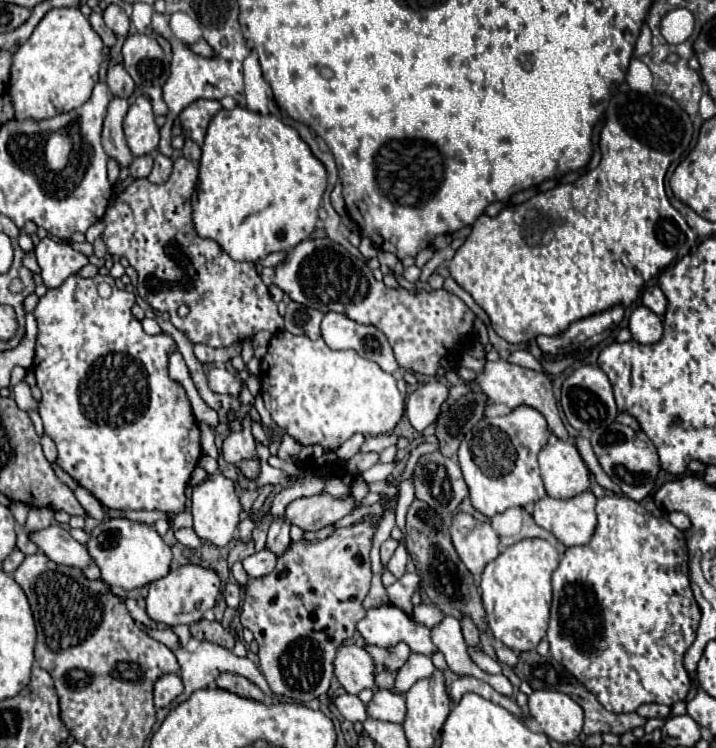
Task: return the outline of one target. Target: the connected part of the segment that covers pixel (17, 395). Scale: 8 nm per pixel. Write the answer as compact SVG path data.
M24 380L14 386L14 400L22 410L38 410L38 402L32 398L30 386Z

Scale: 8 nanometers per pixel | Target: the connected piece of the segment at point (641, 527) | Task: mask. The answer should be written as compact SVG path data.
M604 496L596 504L598 514L598 526L592 536L592 540L586 546L574 546L564 552L564 558L560 560L560 566L552 574L552 588L554 588L554 600L552 600L552 614L550 614L550 626L548 626L548 642L550 642L550 656L566 666L578 682L590 690L598 702L610 710L610 712L636 712L640 704L666 704L672 706L686 698L690 690L690 676L684 668L684 652L690 648L690 644L696 638L696 630L700 624L700 608L692 596L690 578L688 578L688 550L684 536L678 528L674 528L666 518L654 518L646 508L642 508L638 502L630 498L620 496Z

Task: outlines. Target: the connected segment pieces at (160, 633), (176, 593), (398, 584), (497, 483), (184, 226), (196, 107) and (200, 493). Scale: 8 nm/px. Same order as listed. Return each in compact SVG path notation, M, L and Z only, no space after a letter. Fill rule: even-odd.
M140 624L140 628L144 628L150 636L154 636L156 640L160 640L162 644L166 644L170 650L178 650L178 648L182 648L182 644L180 644L180 640L178 640L178 636L170 630L170 628L164 628L164 630L152 630L152 628L148 628L148 626L142 626Z
M184 564L174 570L170 570L164 578L154 580L148 586L148 598L146 598L146 612L152 620L166 624L166 626L178 626L178 624L188 624L192 626L194 622L202 620L208 610L212 610L218 602L220 596L220 578L214 570L196 566L196 564Z
M407 575L386 588L391 604L398 606L408 615L413 613L412 596L420 584L420 576Z
M518 406L508 416L482 418L466 434L458 450L458 462L468 484L472 506L492 518L506 508L526 506L546 496L536 456L546 446L548 436L546 420L530 406Z
M178 158L174 162L174 170L168 182L164 184L152 184L148 182L148 178L134 180L118 196L118 200L106 210L102 218L104 222L102 240L108 246L108 252L128 258L130 266L138 272L140 298L144 298L154 310L168 312L170 322L178 330L182 330L192 344L200 342L212 348L220 348L252 338L260 330L268 330L272 334L280 332L284 328L284 318L278 314L278 308L270 298L268 288L256 274L254 264L234 262L214 240L204 240L196 234L192 222L192 204L190 204L196 184L198 184L198 168L186 158ZM180 304L190 306L190 314L186 318L180 318L176 314Z
M196 100L196 102L192 102L180 114L184 136L190 138L190 140L194 140L198 146L202 146L204 136L206 136L206 128L208 128L210 120L220 110L222 110L222 104L218 100Z
M212 474L200 486L194 488L190 510L194 516L194 530L202 540L212 542L214 546L226 546L234 538L234 532L240 522L238 516L242 512L242 506L236 496L234 482L230 478L226 478L224 474Z

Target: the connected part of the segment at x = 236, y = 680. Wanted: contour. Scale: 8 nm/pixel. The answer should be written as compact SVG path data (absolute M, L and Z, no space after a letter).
M222 674L216 680L216 686L220 690L228 690L228 692L238 694L242 698L250 698L250 700L256 700L256 702L266 702L266 696L258 686L254 686L252 682L248 682L242 676L236 676L236 674Z

